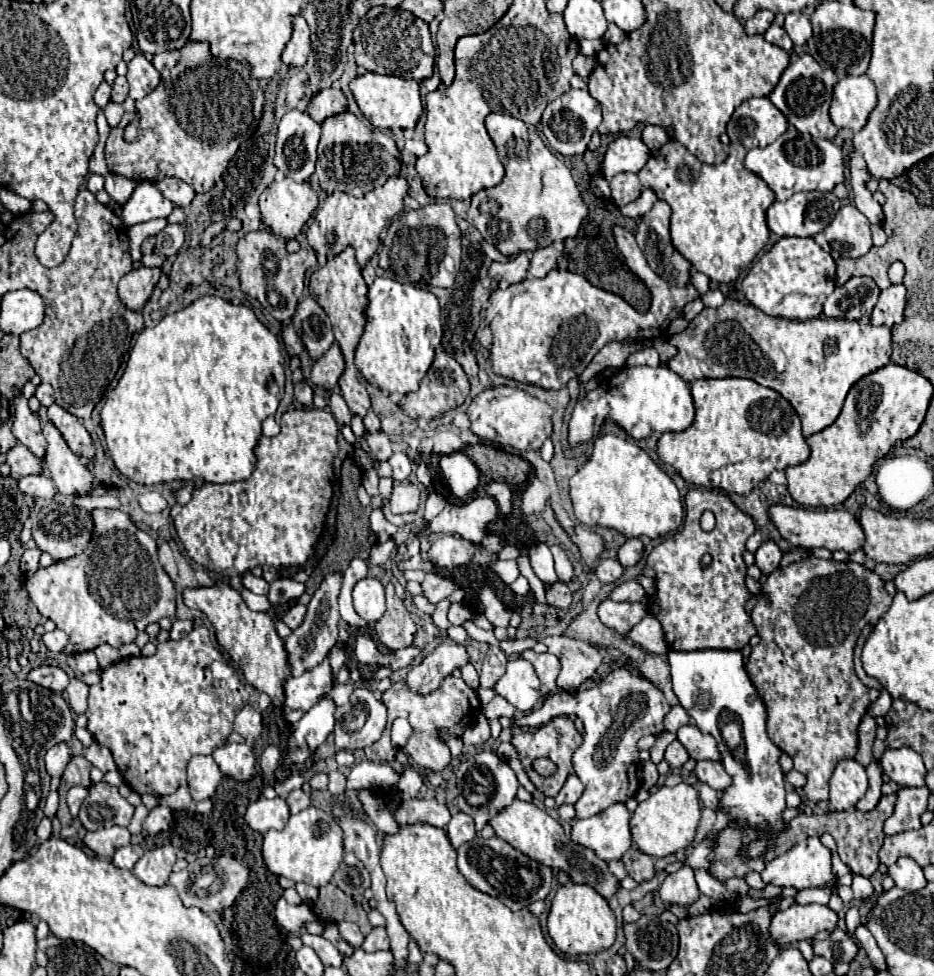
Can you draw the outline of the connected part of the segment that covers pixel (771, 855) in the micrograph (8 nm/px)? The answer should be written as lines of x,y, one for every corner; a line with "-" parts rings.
883,795
879,807
875,807
869,813
861,813
861,811
833,811
833,813
825,813
825,815
797,815
789,827
779,835
777,843
771,847
771,851
767,853
767,861
773,861
775,857
787,853
787,849
793,849
799,841
805,841
807,837
819,837
823,833
831,833
835,843
837,843
837,853
841,857
843,863
847,863
851,867
853,873
859,873
863,877
871,877
877,871
879,865
879,849
883,847
883,823
887,817
891,817
895,807
895,795

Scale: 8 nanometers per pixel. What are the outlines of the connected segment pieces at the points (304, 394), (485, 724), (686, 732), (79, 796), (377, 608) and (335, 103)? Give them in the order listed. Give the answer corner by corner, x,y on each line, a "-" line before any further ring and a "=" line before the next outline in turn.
299,381
295,383
295,399
307,407
311,407
311,397
313,397
313,389
309,387
307,381
=
479,713
479,717
475,719
475,725
471,725
471,729
465,729
463,733
463,743
465,745
481,745
491,737
491,727
489,721
483,713
=
683,725
675,735
681,741
681,745
687,749
691,759
695,759
695,761
717,759
719,761
719,751
717,751
715,739
711,735
701,733
695,725
=
71,787
69,793
67,793
67,805
69,805
69,811
71,811
75,821
79,817
79,809
81,809
81,803
83,803
85,797
87,797
87,789
85,787
=
365,577
353,587
353,607
365,621
379,621
385,613
385,587
379,579
=
329,87
329,89
321,89
319,93
313,95
313,99
309,101
307,113
317,123
321,123
323,119
327,119
331,115
337,115
337,113
341,113
345,109
347,109
347,99
345,99
343,91
335,89
335,87

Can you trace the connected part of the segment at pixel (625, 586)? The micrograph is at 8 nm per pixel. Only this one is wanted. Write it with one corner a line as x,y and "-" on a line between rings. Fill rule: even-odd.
623,581
615,585
615,589
609,595
609,599
613,601
643,601
643,597
645,589
637,581

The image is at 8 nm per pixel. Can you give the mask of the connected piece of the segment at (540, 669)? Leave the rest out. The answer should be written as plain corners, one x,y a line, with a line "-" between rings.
533,649
523,651
521,657
533,663
535,673
537,673
537,677
541,681
541,693
543,695
555,693
557,691
555,679
559,675
559,659
555,655
551,655
551,653
535,653

